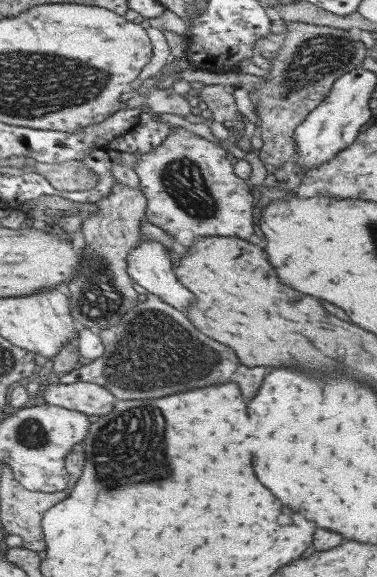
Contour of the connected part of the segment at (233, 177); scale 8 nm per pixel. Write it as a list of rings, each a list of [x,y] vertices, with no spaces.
[[[174,127],[161,146],[146,153],[136,166],[141,182],[140,189],[148,199],[145,220],[165,229],[180,244],[194,247],[202,237],[240,237],[250,239],[254,227],[254,195],[248,181],[234,173],[234,164],[226,157],[226,148],[208,141],[196,133]]]

